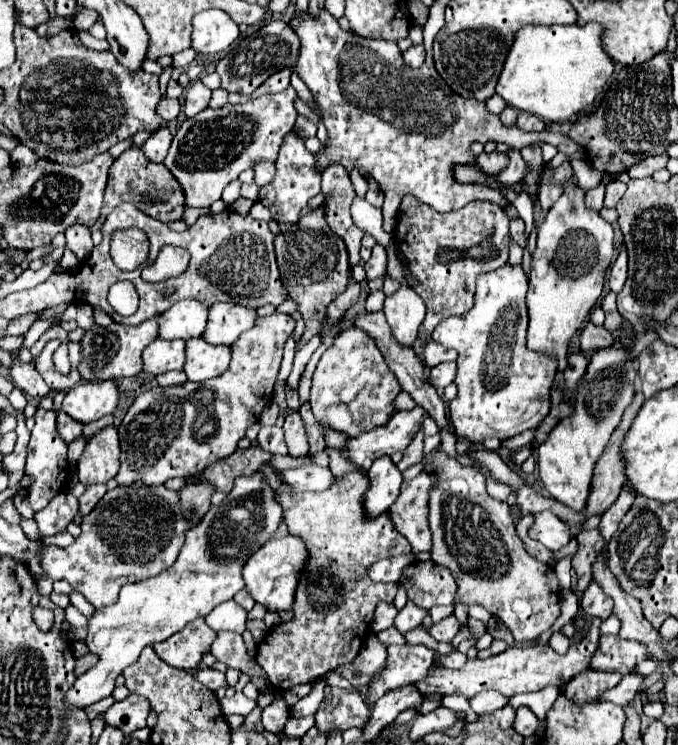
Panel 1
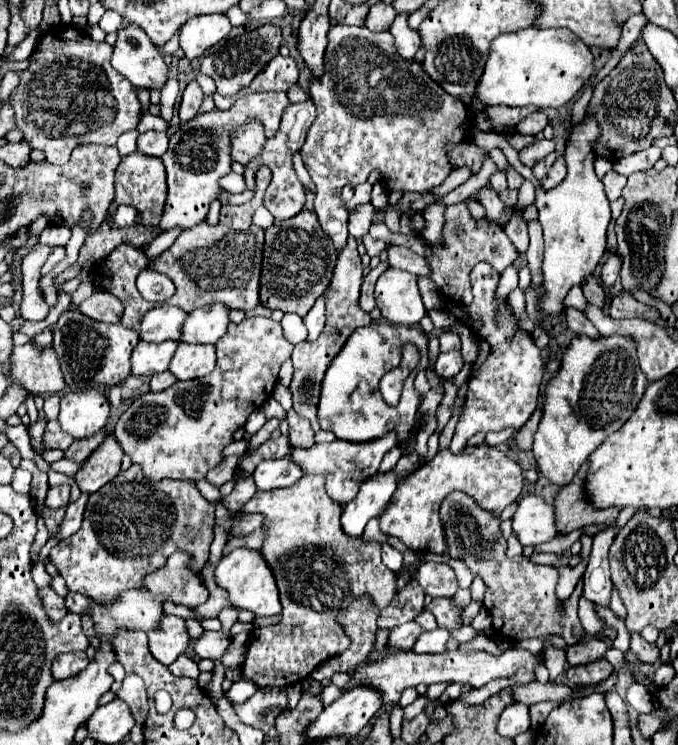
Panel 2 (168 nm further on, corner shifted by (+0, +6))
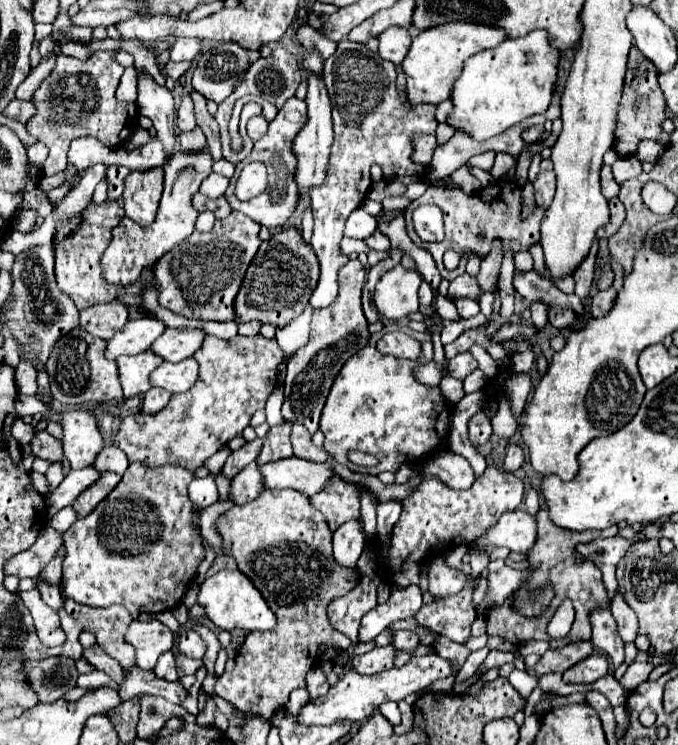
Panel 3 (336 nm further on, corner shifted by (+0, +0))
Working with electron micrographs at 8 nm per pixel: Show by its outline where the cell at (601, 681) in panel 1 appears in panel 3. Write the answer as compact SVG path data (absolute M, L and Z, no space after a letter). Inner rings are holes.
M601 652L589 654L589 658L581 660L579 664L573 664L569 670L563 672L563 682L573 684L593 684L595 680L603 678L609 672L607 656Z

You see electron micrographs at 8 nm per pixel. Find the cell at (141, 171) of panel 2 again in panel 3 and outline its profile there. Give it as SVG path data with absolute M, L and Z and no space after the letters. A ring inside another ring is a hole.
M163 168L131 172L125 178L125 216L139 226L153 224L163 192Z

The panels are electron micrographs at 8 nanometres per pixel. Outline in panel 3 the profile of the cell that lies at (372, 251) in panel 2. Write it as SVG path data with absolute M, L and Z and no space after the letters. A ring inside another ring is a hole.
M375 230L369 238L365 238L365 244L367 244L371 250L381 250L381 252L391 250L389 238L387 238L387 236L383 236L379 230Z

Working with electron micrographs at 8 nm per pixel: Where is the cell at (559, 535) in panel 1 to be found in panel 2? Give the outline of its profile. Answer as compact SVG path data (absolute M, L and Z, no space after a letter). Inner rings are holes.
M525 496L513 514L513 534L523 546L537 546L557 536L553 506L539 496Z

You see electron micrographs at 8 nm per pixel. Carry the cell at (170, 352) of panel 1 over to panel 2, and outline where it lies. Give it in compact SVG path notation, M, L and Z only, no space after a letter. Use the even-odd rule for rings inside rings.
M175 340L169 342L139 342L131 356L131 372L137 376L153 376L157 372L163 372L169 368L169 360L173 358L173 352L177 350Z

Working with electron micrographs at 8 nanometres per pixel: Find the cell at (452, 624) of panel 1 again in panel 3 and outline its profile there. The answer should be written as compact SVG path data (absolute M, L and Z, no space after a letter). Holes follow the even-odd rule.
M387 644L383 648L373 648L367 654L353 656L351 664L353 664L353 670L359 674L377 674L393 668L393 656L395 656L395 648Z

